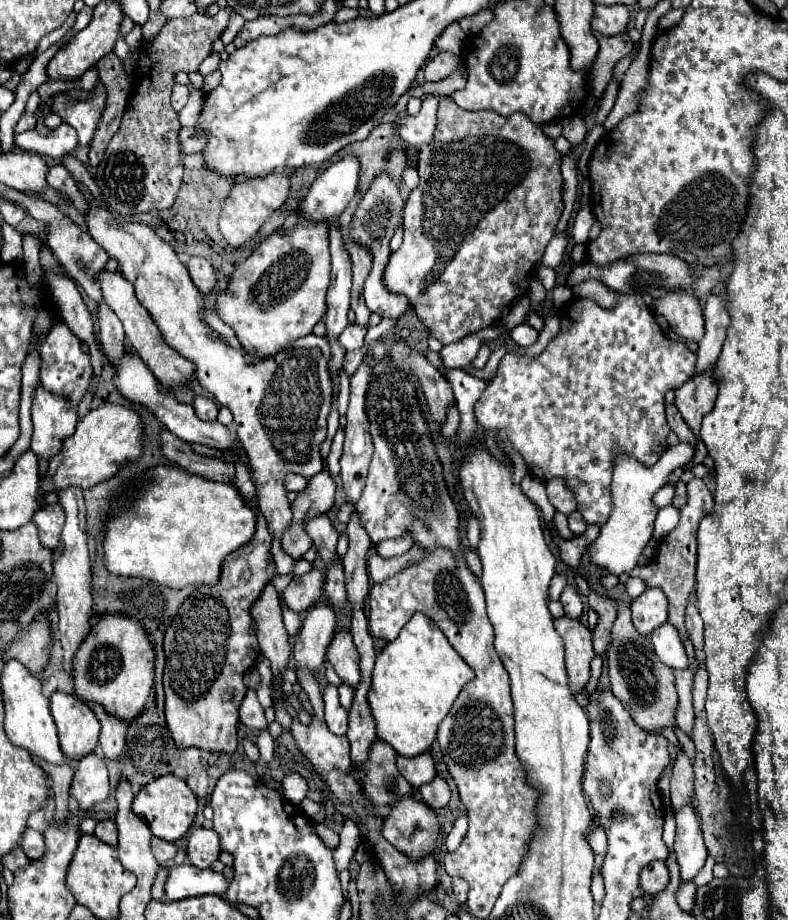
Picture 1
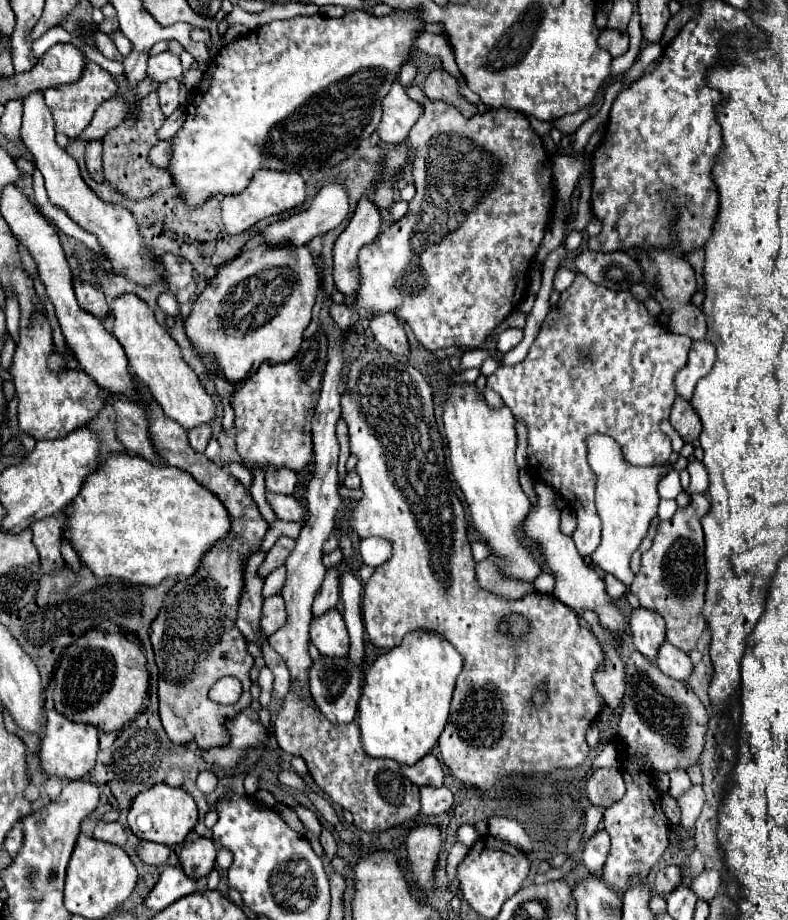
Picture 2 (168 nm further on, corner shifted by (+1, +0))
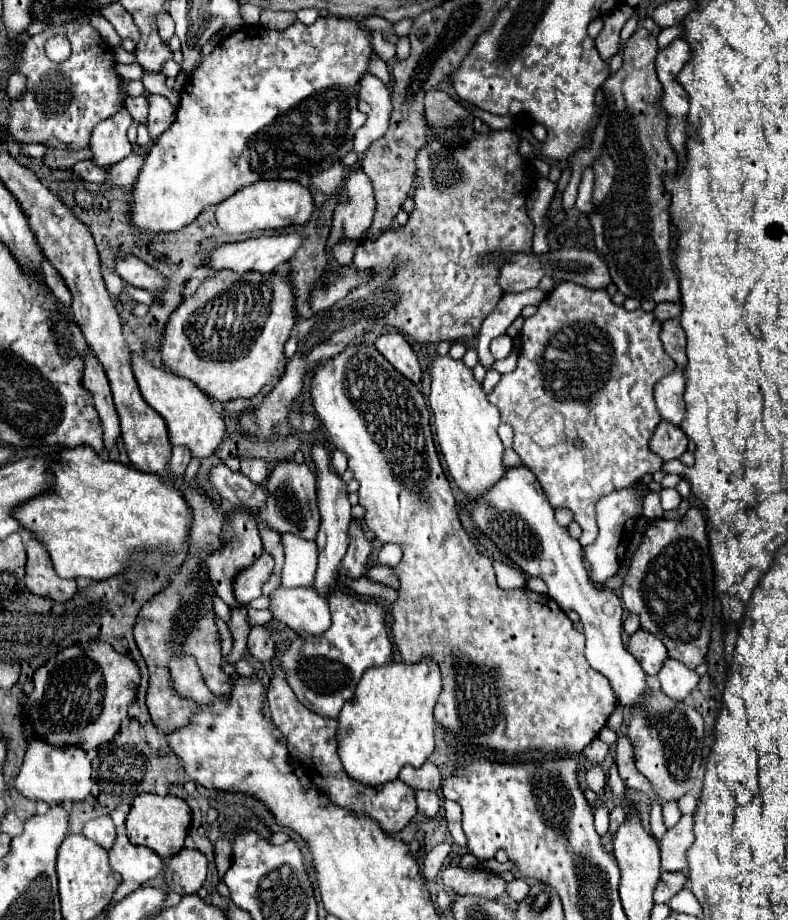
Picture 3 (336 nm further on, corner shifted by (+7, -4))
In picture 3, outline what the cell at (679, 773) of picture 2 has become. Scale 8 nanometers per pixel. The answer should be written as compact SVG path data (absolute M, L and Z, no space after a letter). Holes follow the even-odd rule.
M666 803L664 809L662 809L662 815L664 815L664 825L670 829L678 823L680 819L680 811L678 811L678 803Z

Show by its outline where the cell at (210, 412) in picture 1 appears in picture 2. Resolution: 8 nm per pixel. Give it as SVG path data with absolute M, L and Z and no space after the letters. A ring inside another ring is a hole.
M202 423L200 427L194 427L188 431L188 437L190 437L190 445L192 449L196 449L198 453L204 453L210 437L212 437L212 427L208 423Z

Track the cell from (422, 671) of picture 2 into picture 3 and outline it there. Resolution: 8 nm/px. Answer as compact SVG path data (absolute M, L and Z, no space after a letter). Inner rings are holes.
M422 661L422 663L390 663L386 667L374 667L374 669L368 669L366 675L362 675L358 687L356 687L354 699L345 703L344 707L340 711L340 717L338 717L338 731L336 731L336 741L338 741L338 755L340 755L340 761L342 761L342 767L346 771L346 775L358 783L364 783L368 787L376 787L376 785L384 785L388 781L394 781L398 779L398 773L404 765L412 765L412 767L420 767L434 751L434 715L432 715L432 709L438 701L438 695L440 695L440 689L442 689L442 677L440 677L440 671L438 671L438 665L436 663L428 663L428 661Z

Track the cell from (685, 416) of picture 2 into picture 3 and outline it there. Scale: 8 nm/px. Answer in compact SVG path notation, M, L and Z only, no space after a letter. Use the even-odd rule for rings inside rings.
M662 421L656 427L656 431L650 439L650 451L656 453L658 457L662 457L664 461L678 459L686 451L686 447L688 447L688 437L684 435L684 431L666 421Z

